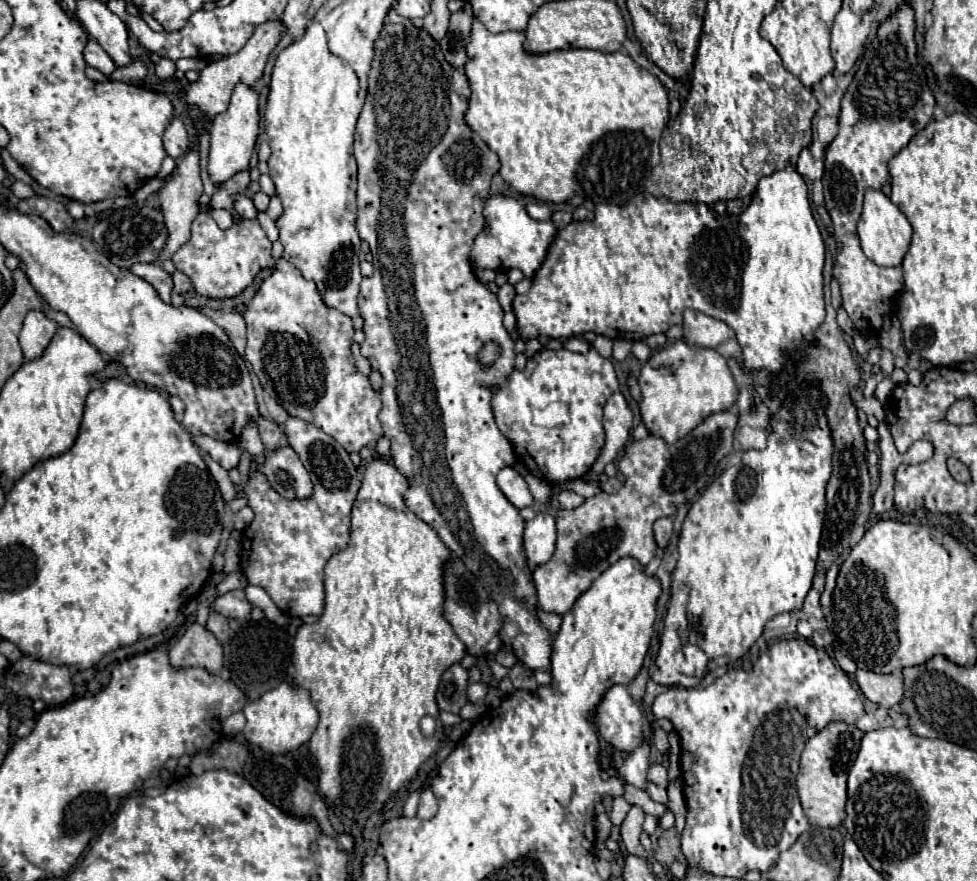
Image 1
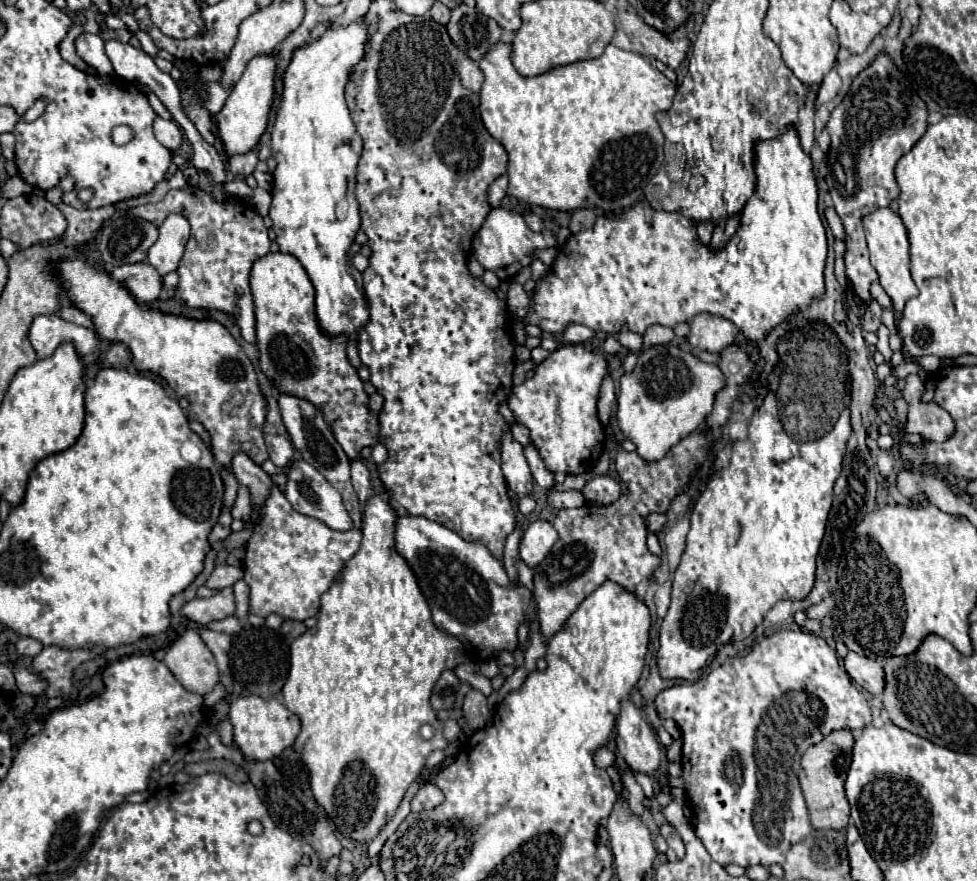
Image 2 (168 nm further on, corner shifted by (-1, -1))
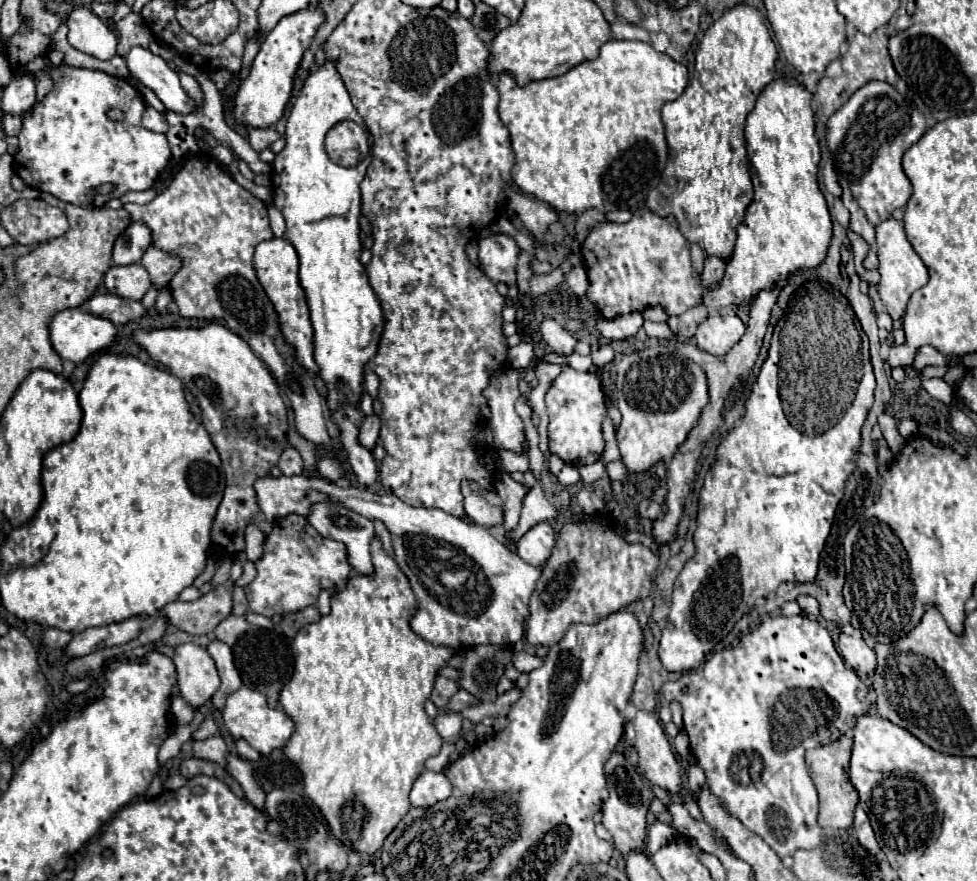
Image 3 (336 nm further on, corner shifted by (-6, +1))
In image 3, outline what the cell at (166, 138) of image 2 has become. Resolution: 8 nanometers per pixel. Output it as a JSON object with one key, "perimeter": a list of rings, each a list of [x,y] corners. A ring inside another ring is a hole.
{"perimeter":[[[147,105],[145,107],[145,111],[143,111],[143,127],[145,129],[149,129],[149,131],[155,131],[155,133],[167,133],[167,121],[165,121],[165,117],[159,113],[159,111],[155,111],[151,105]]]}

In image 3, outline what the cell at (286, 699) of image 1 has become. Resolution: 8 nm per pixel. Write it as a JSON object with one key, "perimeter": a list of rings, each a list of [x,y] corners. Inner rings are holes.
{"perimeter":[[[241,687],[239,691],[227,697],[227,705],[223,709],[223,723],[227,733],[233,737],[233,741],[245,739],[261,755],[269,755],[273,749],[281,749],[295,731],[293,721],[281,709],[269,709],[265,695],[249,687]]]}

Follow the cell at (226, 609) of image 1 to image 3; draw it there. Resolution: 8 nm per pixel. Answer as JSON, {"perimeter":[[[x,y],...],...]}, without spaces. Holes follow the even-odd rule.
{"perimeter":[[[227,581],[201,595],[193,603],[173,601],[167,607],[163,607],[161,613],[169,625],[191,635],[205,635],[211,633],[225,617],[231,615],[231,593],[233,581]]]}

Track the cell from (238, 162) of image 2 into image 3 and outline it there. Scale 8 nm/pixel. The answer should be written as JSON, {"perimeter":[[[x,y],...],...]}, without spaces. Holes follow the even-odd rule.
{"perimeter":[[[267,127],[267,129],[251,129],[249,131],[249,143],[251,143],[251,147],[255,151],[267,149],[279,137],[281,137],[281,133],[277,133],[277,129],[273,129],[273,127]]]}

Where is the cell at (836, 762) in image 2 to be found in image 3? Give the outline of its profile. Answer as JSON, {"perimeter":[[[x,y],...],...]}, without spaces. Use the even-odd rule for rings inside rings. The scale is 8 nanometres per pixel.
{"perimeter":[[[849,735],[839,737],[829,745],[821,745],[806,752],[805,760],[817,793],[819,793],[819,825],[831,829],[849,829],[853,825],[853,811],[859,803],[857,791],[849,781],[849,759],[851,759],[853,739]]]}

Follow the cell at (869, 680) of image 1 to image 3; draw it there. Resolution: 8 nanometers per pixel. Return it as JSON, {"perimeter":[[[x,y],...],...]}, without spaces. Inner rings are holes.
{"perimeter":[[[841,633],[837,641],[837,651],[857,673],[873,675],[875,665],[877,665],[875,651],[861,637]]]}

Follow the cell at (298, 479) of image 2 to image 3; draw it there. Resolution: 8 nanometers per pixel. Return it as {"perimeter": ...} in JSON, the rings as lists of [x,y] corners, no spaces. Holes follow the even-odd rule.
{"perimeter":[[[325,501],[325,503],[317,503],[311,509],[311,515],[307,517],[307,521],[311,523],[311,527],[315,527],[323,537],[327,539],[335,539],[341,541],[347,549],[347,561],[349,565],[361,573],[361,575],[373,575],[373,563],[371,563],[371,553],[369,553],[369,545],[375,539],[375,527],[373,521],[367,517],[361,517],[345,507],[339,507],[337,503]]]}

